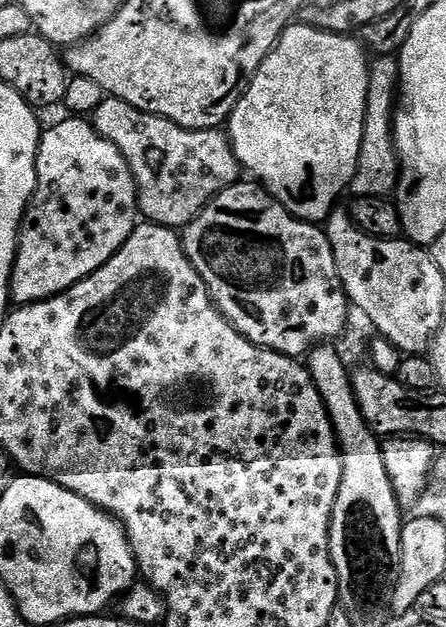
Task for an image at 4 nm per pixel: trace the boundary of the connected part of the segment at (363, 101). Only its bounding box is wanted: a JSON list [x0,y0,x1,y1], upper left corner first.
[225,22,371,222]

